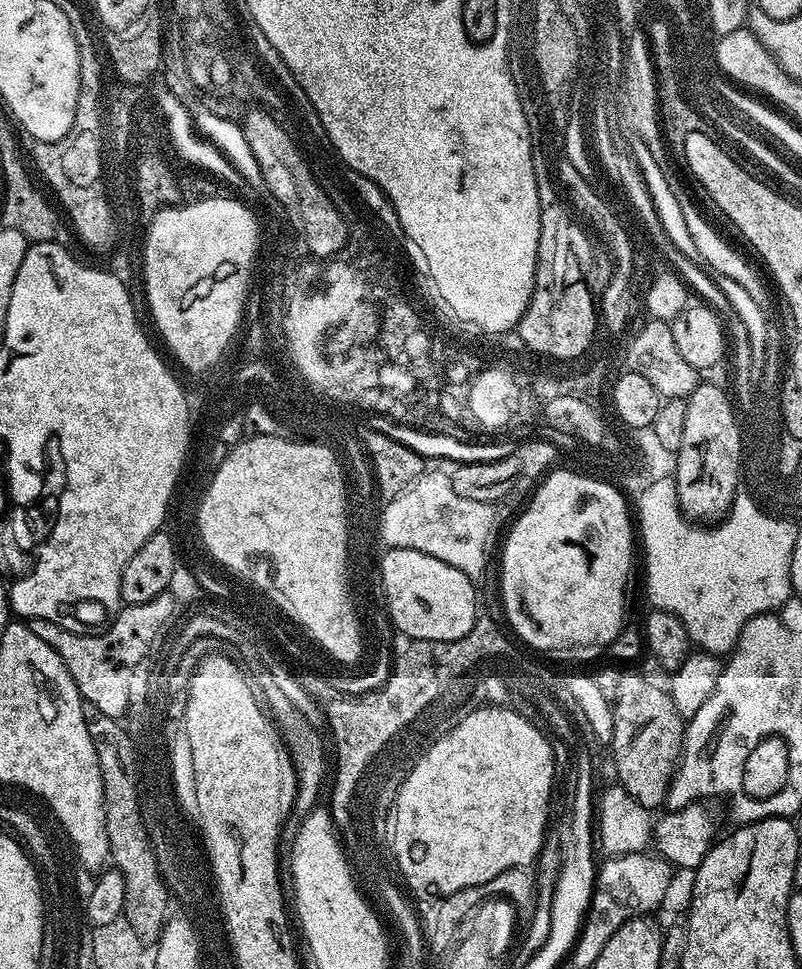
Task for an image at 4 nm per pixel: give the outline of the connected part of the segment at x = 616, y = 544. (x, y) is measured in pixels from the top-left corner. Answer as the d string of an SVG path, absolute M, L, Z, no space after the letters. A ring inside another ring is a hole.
M553 470L547 473L547 477L540 484L540 489L532 496L532 501L528 504L528 509L517 518L512 524L512 529L508 532L508 537L504 540L504 557L500 560L500 596L504 599L504 612L508 615L508 624L521 636L523 643L529 648L536 649L537 653L544 654L544 652L554 652L554 654L561 654L567 648L595 648L597 646L608 646L617 635L619 635L622 628L625 627L624 621L624 591L628 588L628 575L634 569L634 562L628 559L628 527L633 525L633 519L624 521L623 509L621 508L620 497L616 496L616 492L612 492L610 488L604 488L604 484L596 484L591 480L577 479L573 475L557 475Z

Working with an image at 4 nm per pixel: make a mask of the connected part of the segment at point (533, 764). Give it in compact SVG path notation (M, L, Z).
M493 706L488 712L477 712L472 719L465 720L460 728L448 736L444 743L437 744L428 756L424 757L424 762L413 772L412 779L409 780L407 788L404 788L400 800L399 823L395 825L394 842L400 860L397 862L399 875L403 883L417 897L422 892L444 892L448 897L453 897L456 891L466 887L476 887L479 884L490 882L492 878L498 877L504 871L512 869L523 869L526 864L540 852L540 847L544 844L544 827L548 824L548 803L552 800L552 779L558 776L557 757L552 757L552 744L523 716L520 712L515 712L512 708L500 708Z

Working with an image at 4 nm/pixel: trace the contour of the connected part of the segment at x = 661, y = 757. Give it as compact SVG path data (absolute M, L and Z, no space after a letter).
M636 672L621 677L612 710L614 730L610 751L616 767L615 779L642 807L655 810L668 799L668 788L684 751L685 717L674 706L667 687L659 688Z

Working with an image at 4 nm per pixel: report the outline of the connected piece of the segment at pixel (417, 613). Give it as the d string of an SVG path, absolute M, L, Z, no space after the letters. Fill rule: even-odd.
M388 548L380 558L380 573L386 590L386 602L397 633L405 632L409 641L416 639L454 640L474 626L477 585L462 570L446 566L430 554L405 548Z

